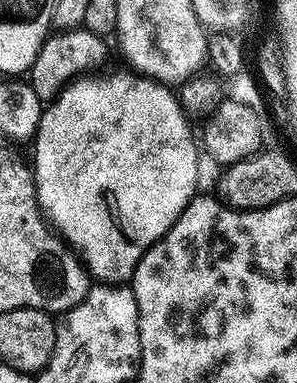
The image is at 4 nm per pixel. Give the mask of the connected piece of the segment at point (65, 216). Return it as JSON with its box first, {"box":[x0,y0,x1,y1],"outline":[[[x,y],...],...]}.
{"box":[32,69,200,285],"outline":[[[125,69],[126,71],[114,71],[111,75],[94,75],[98,73],[86,73],[81,77],[75,78],[73,81],[66,84],[65,87],[62,88],[61,91],[58,92],[57,95],[54,96],[52,102],[43,110],[42,116],[40,117],[40,121],[38,122],[38,131],[34,134],[32,140],[32,146],[34,146],[34,163],[32,159],[32,174],[34,177],[34,184],[36,185],[36,189],[38,190],[38,204],[42,206],[43,212],[52,224],[53,230],[57,232],[57,234],[61,235],[63,240],[77,254],[80,256],[81,262],[84,264],[87,272],[98,283],[109,283],[111,285],[126,285],[131,282],[134,278],[134,270],[136,269],[136,265],[140,265],[140,261],[144,257],[144,253],[148,253],[148,249],[153,243],[158,243],[160,240],[164,239],[167,233],[172,229],[172,225],[175,221],[180,217],[180,213],[184,213],[184,209],[190,204],[191,199],[194,198],[196,192],[199,190],[198,187],[198,151],[200,155],[200,147],[196,142],[196,135],[190,132],[190,123],[188,120],[187,112],[182,110],[182,104],[180,102],[179,96],[177,94],[174,95],[169,86],[165,83],[157,83],[154,79],[149,79],[147,75],[139,75],[137,71],[133,69]]]}

